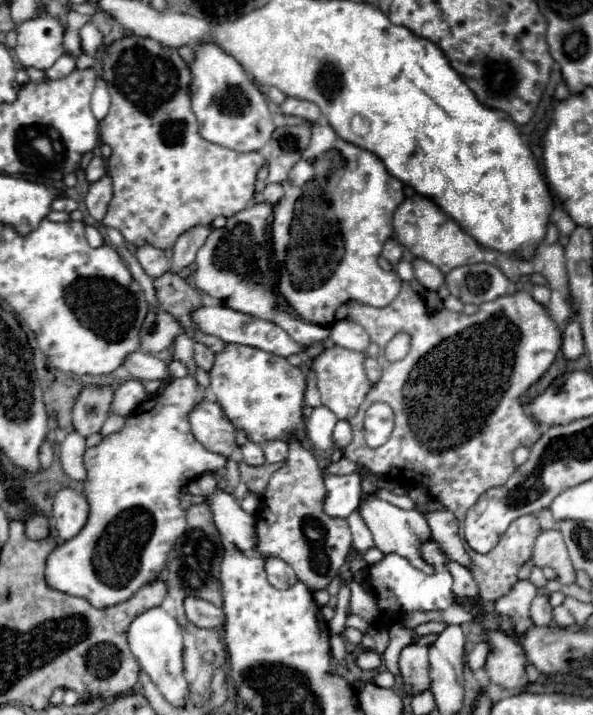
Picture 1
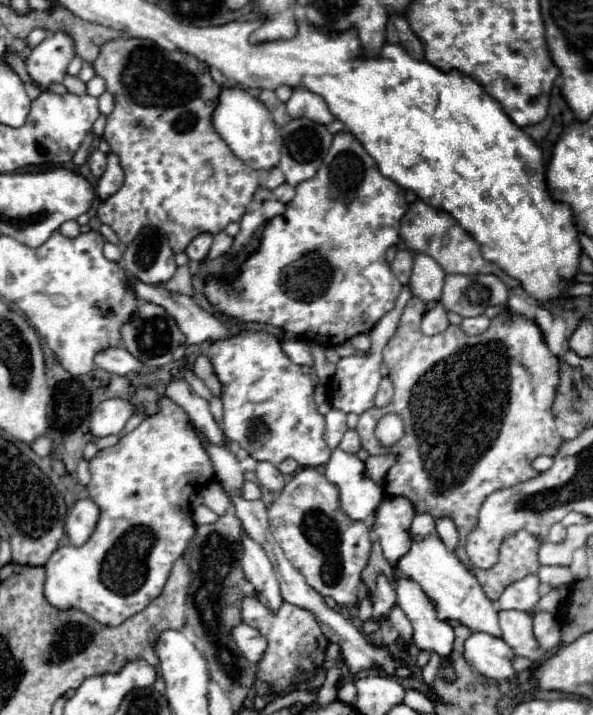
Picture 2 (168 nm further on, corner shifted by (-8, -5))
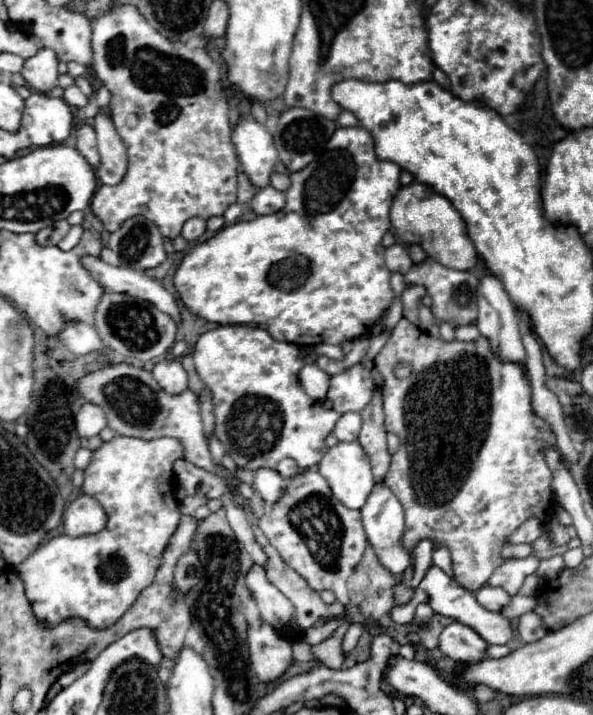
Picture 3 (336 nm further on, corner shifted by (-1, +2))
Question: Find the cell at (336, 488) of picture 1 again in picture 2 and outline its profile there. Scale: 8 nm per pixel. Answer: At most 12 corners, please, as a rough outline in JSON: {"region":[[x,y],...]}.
{"region":[[334,449],[324,475],[338,487],[340,507],[368,519],[384,499],[364,461]]}

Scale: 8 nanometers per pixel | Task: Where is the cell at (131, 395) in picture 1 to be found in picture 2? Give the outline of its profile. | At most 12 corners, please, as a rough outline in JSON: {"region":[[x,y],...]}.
{"region":[[108,399],[94,409],[90,433],[118,435],[132,417],[128,399]]}

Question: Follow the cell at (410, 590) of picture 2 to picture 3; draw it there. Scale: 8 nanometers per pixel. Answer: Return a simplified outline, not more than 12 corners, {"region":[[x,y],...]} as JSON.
{"region":[[385,484],[361,508],[369,544],[397,576],[397,606],[413,598],[403,580],[411,552],[403,546],[405,514]]}

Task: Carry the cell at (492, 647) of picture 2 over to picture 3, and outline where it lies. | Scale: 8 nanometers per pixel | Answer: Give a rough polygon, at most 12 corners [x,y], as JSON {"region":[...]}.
{"region":[[461,622],[449,624],[439,650],[463,664],[487,658],[487,642]]}

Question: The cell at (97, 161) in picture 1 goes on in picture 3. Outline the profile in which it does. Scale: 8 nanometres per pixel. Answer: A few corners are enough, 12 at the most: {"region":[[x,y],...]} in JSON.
{"region":[[81,126],[77,150],[91,166],[99,164],[95,130]]}

